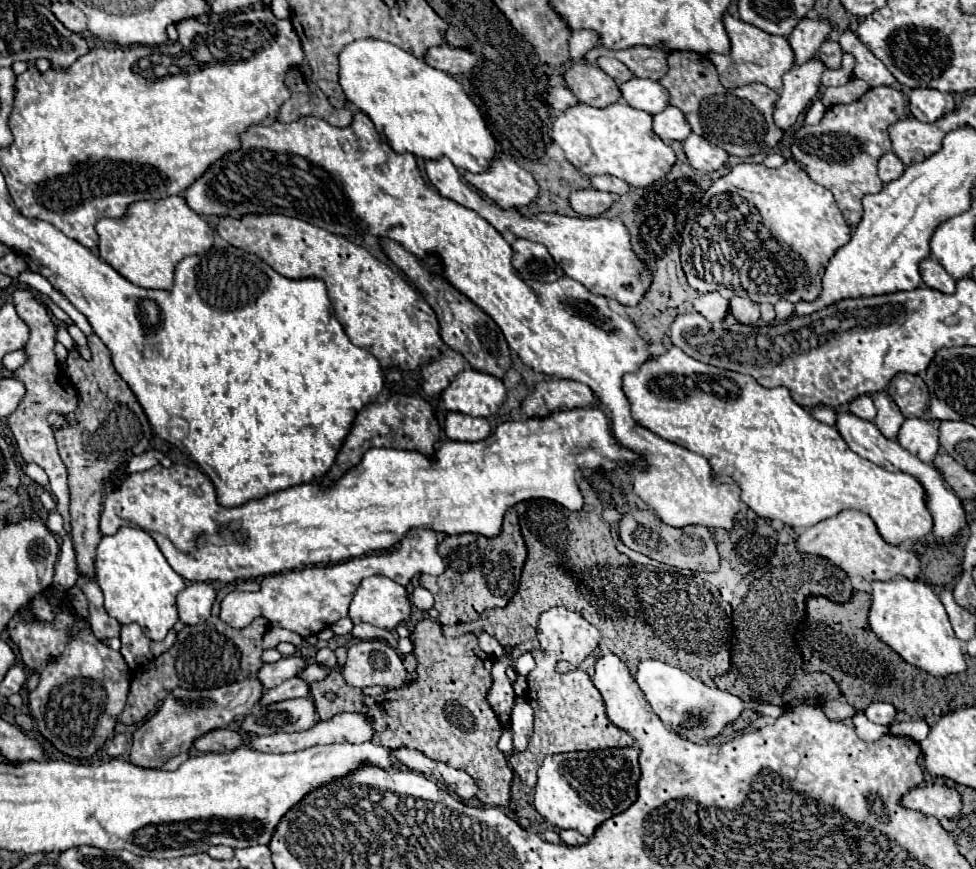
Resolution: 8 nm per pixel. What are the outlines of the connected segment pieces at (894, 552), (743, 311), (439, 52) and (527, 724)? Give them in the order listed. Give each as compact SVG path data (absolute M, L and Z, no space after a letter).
M843 510L833 518L827 518L799 534L797 542L801 552L817 554L831 560L835 566L841 566L849 576L861 576L865 580L891 580L895 576L905 576L915 580L921 572L921 560L917 552L903 550L901 546L887 544L875 526L875 522L859 510Z
M733 296L729 304L729 312L741 322L741 324L757 324L759 322L759 304L753 300L747 300L743 296Z
M451 46L429 48L423 56L423 62L429 64L431 68L437 68L455 76L469 72L475 66L475 60L477 60L475 54L461 48L451 48Z
M523 698L515 700L513 712L511 712L511 730L513 730L515 750L525 750L527 740L531 738L531 732L533 732L533 710Z

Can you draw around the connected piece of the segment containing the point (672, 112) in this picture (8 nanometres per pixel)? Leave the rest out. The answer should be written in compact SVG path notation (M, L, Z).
M667 106L663 112L653 116L653 130L663 140L679 140L679 142L683 142L691 134L687 118L675 106Z

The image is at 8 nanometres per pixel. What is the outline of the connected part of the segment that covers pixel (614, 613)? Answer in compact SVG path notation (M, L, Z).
M585 482L585 508L581 512L571 512L567 508L547 508L547 500L527 500L515 506L521 532L527 544L527 562L523 566L523 576L519 582L519 590L513 600L501 610L487 610L481 614L477 622L471 624L457 624L453 628L443 626L443 632L455 636L463 632L475 632L481 628L483 632L491 634L503 646L509 646L513 658L539 648L537 644L537 618L541 612L549 610L551 606L565 606L573 612L579 612L585 620L589 620L599 632L601 642L599 648L613 652L619 656L629 672L635 676L639 660L655 658L663 660L665 664L683 668L691 676L699 676L703 682L727 674L731 670L731 636L733 620L731 620L731 606L721 598L717 578L711 578L705 572L691 572L691 570L673 570L671 572L657 572L651 566L635 564L627 556L619 554L611 536L609 522L601 516L603 508L593 492L593 488Z

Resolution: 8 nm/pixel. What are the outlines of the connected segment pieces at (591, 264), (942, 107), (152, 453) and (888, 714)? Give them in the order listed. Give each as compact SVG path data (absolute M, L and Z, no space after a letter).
M449 158L429 160L425 162L425 172L429 182L437 188L437 192L465 208L475 210L483 220L487 220L495 230L509 230L515 238L525 238L531 242L545 244L553 260L563 268L565 276L577 280L593 294L601 294L607 298L615 298L625 306L639 304L641 296L651 284L649 270L645 264L633 254L627 228L617 218L581 218L581 216L561 216L557 213L540 213L535 216L523 216L517 210L503 210L493 202L483 200L467 182L461 178L457 168Z
M917 88L911 94L909 110L921 122L937 122L939 118L955 110L953 94L929 90L929 88Z
M149 450L141 456L133 456L131 462L127 464L127 472L133 474L133 472L143 472L143 470L149 470L153 468L155 464L159 464L163 460L163 454L159 450Z
M875 702L871 704L867 710L865 710L865 716L875 722L875 724L883 724L883 726L889 726L893 720L895 720L895 708L887 702Z

